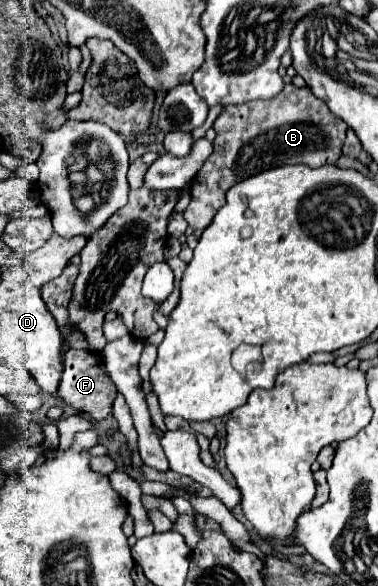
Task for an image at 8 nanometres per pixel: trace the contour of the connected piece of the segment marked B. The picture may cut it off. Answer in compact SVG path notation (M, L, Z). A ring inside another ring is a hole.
M287 84L273 100L253 100L245 104L227 106L215 120L215 154L191 184L191 204L185 210L185 220L193 230L205 230L215 212L225 204L225 192L237 182L285 164L307 164L319 168L335 164L341 156L347 124L337 118L323 100L305 88Z

